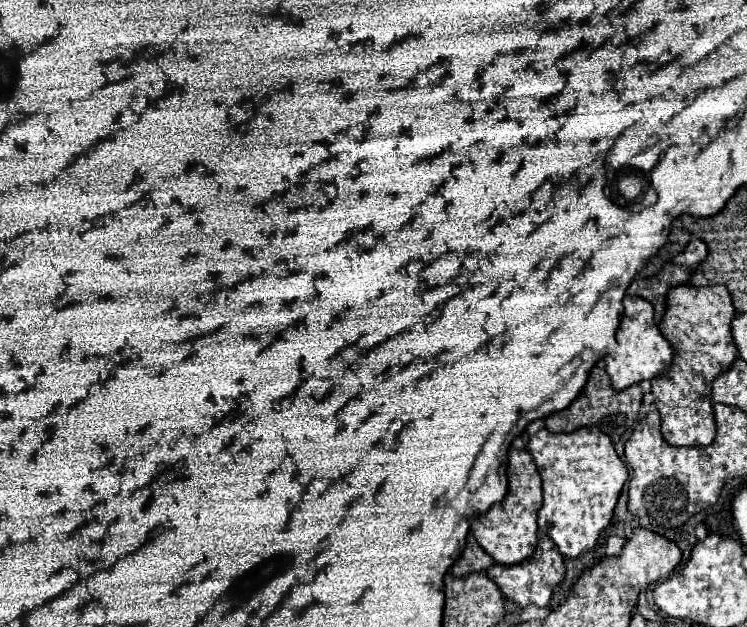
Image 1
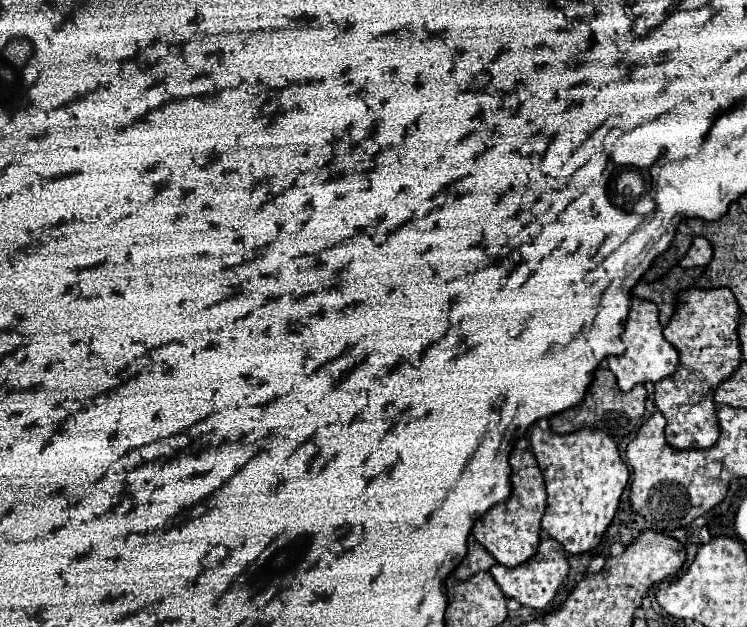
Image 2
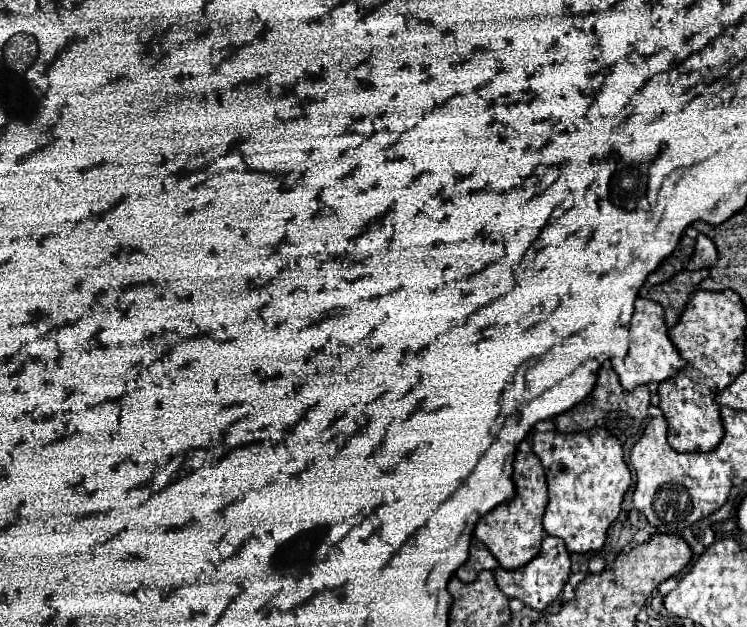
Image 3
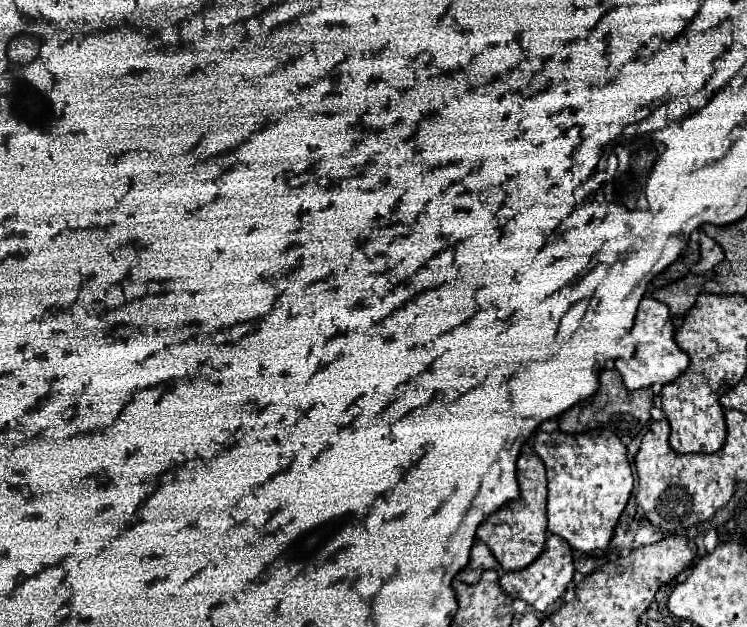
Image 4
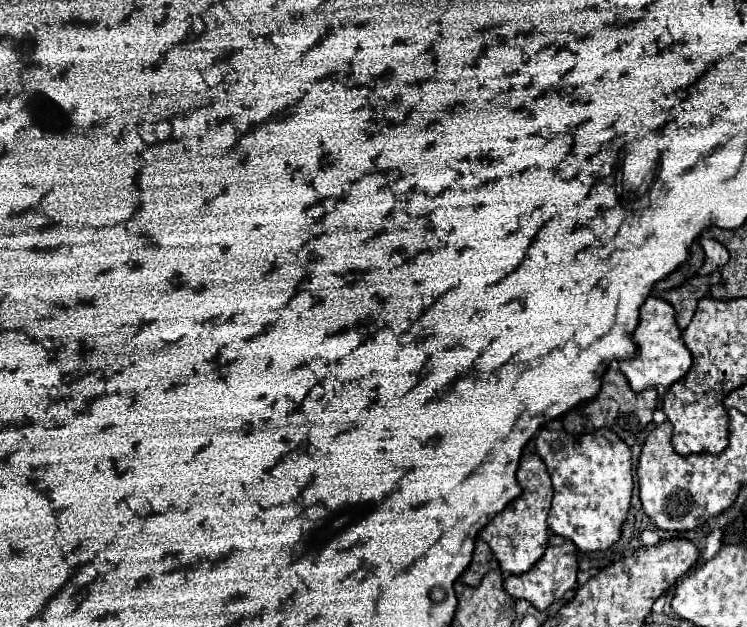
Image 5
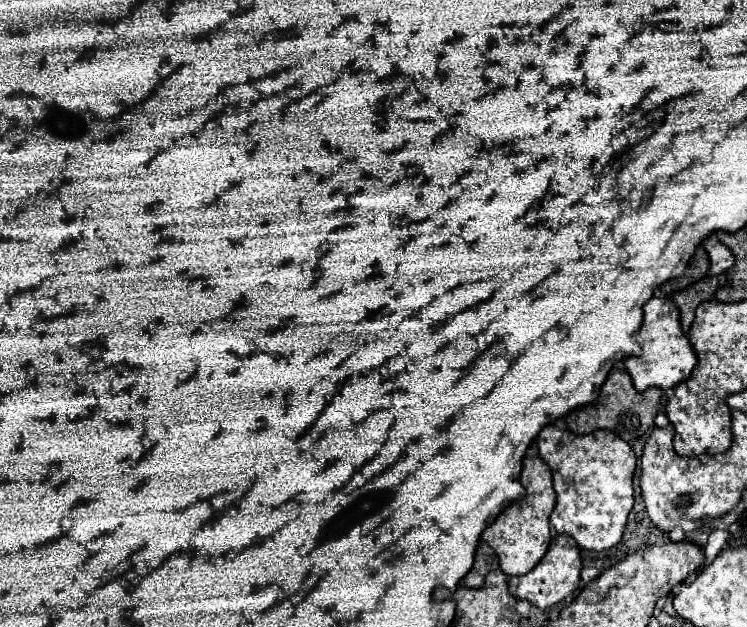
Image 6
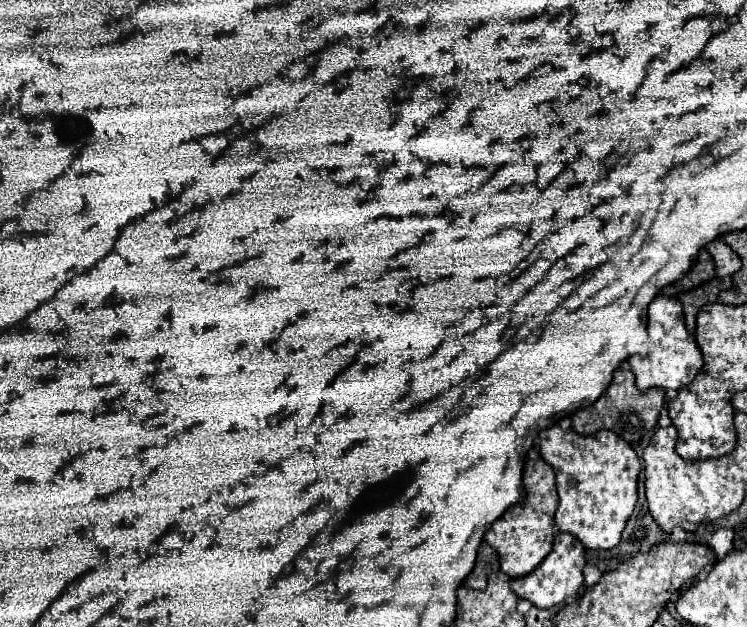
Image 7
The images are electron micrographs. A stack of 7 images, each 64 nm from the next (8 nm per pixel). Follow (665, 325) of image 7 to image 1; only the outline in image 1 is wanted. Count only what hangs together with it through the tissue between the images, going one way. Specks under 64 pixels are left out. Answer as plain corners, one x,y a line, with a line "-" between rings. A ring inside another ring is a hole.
638,296
624,298
624,314
616,332
616,340
618,340
618,350
604,358
606,372
612,380
612,388
616,390
624,390
642,380
652,380
654,376
662,374
670,366
672,346
654,324
652,304
644,298
638,298

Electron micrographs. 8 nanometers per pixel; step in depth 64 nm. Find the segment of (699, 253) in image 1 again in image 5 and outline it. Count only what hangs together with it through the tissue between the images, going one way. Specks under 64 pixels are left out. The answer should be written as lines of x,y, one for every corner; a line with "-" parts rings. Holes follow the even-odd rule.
702,238
702,248
704,248
704,254
706,254
706,260
704,260
704,266
698,270
700,274
710,274
720,264
728,262
728,250
720,242
716,242
712,238

